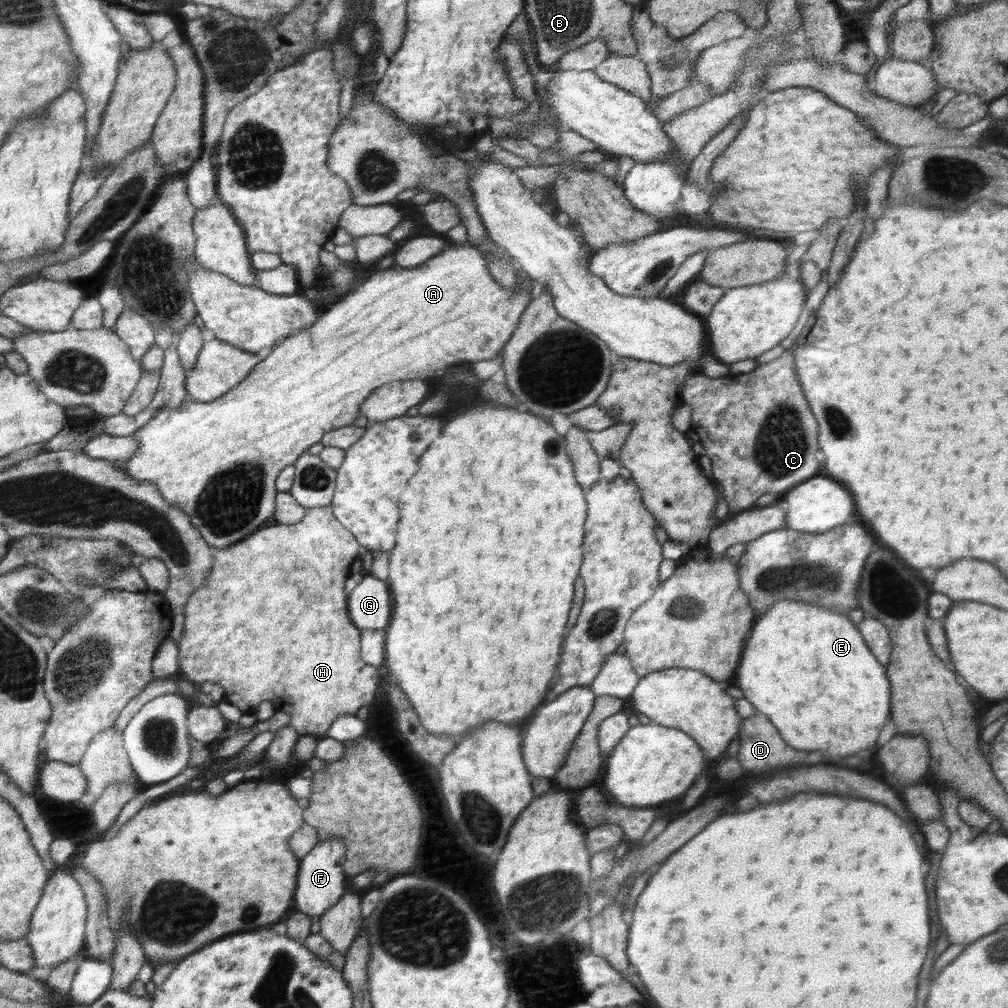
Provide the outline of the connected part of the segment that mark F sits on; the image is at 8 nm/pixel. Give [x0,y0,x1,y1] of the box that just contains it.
[295,837,346,920]

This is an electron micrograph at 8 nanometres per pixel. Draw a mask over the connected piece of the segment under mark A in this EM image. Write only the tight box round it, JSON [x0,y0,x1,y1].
[120,243,532,549]

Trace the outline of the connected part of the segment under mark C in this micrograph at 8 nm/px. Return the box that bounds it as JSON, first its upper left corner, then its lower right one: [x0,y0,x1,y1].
[682,350,823,513]

